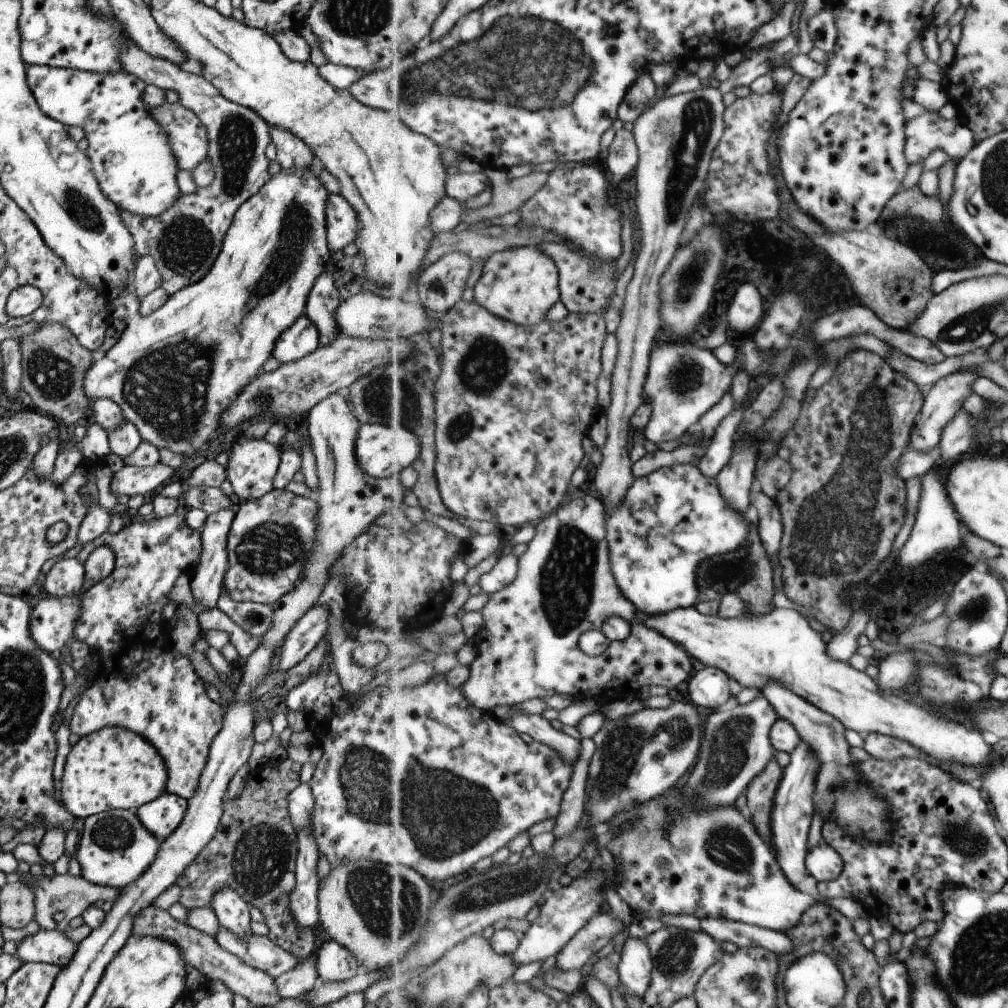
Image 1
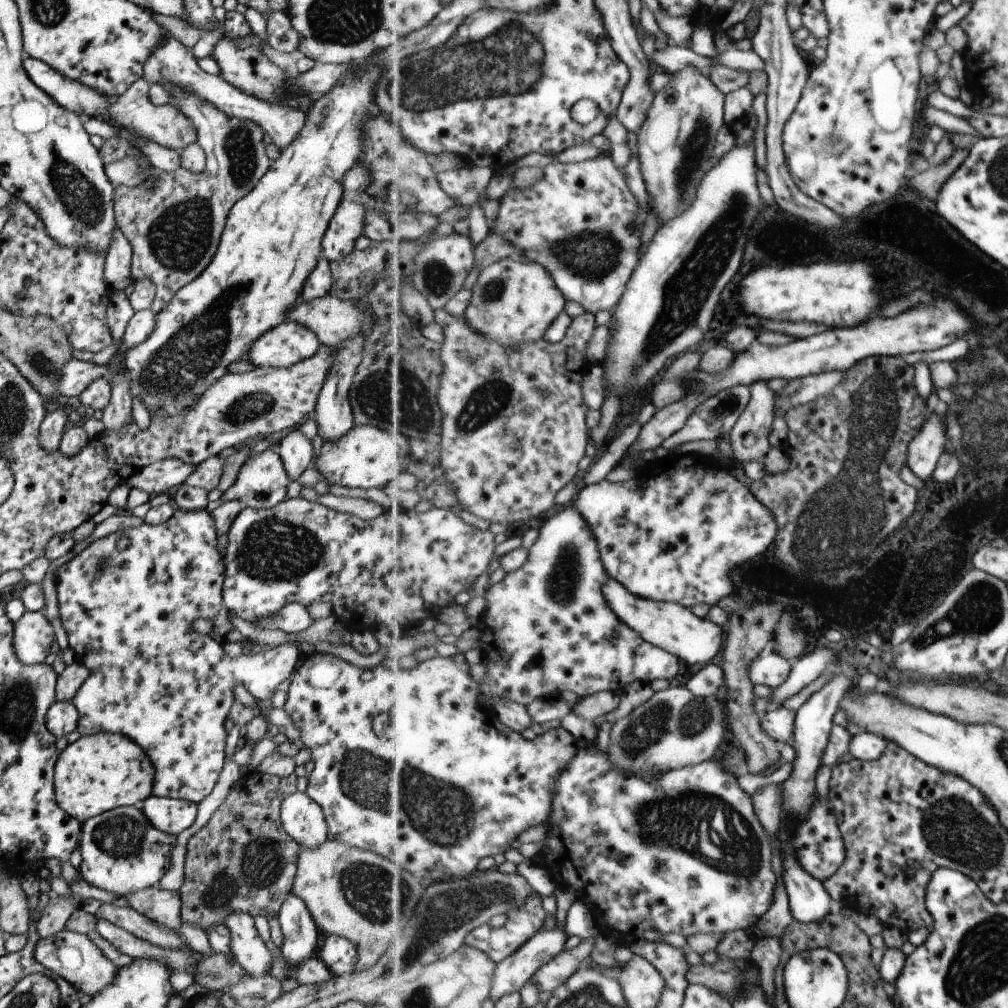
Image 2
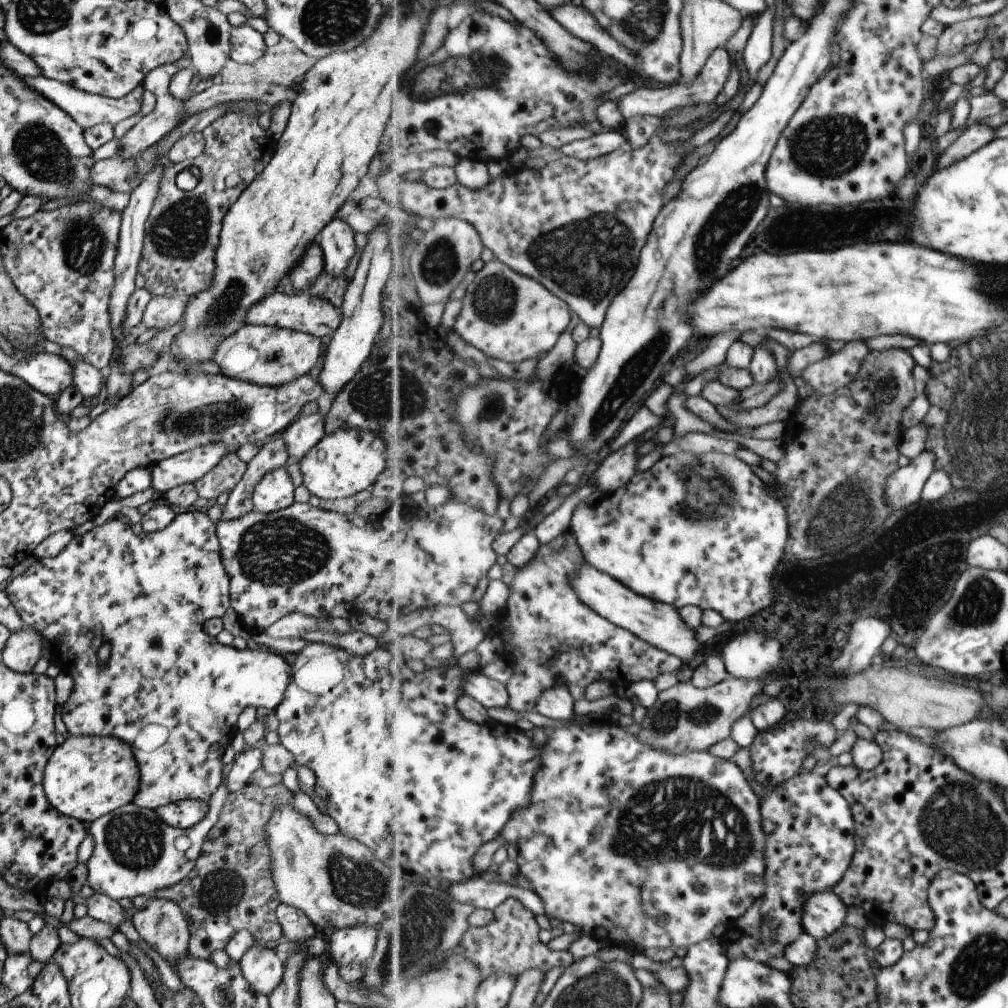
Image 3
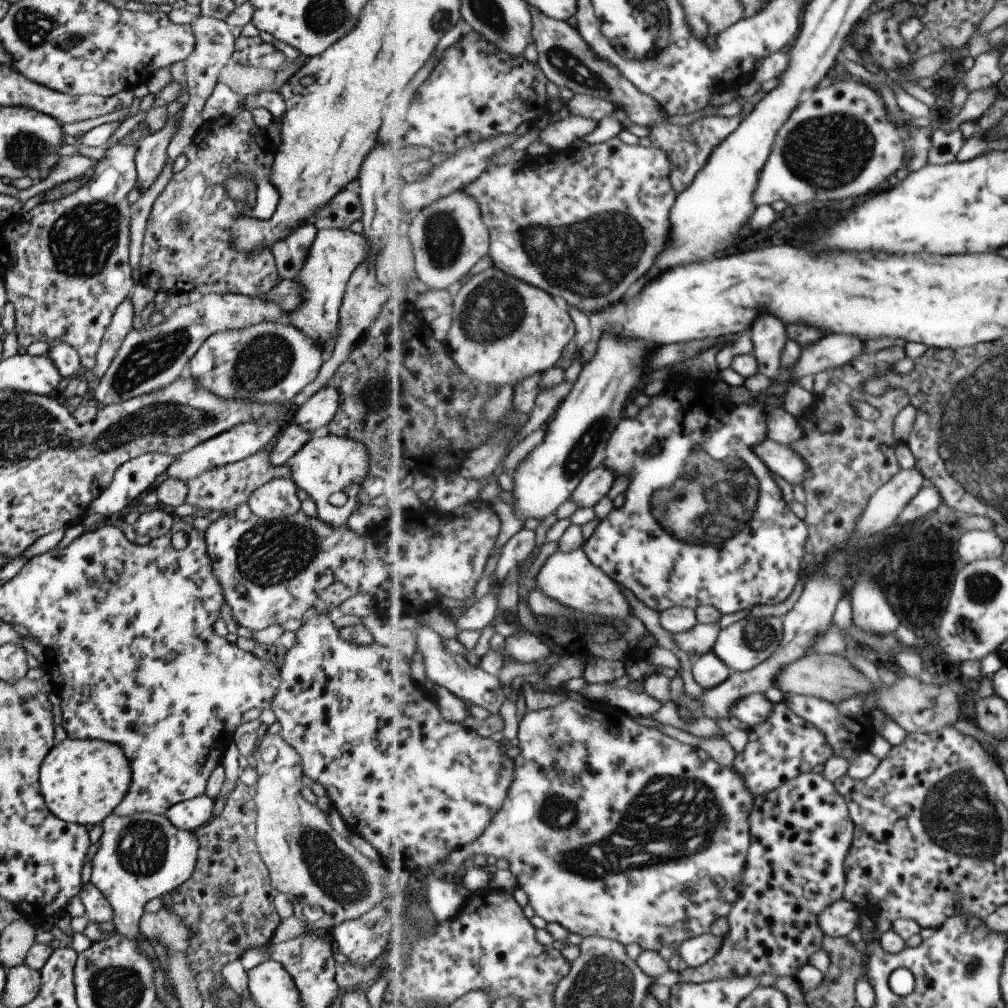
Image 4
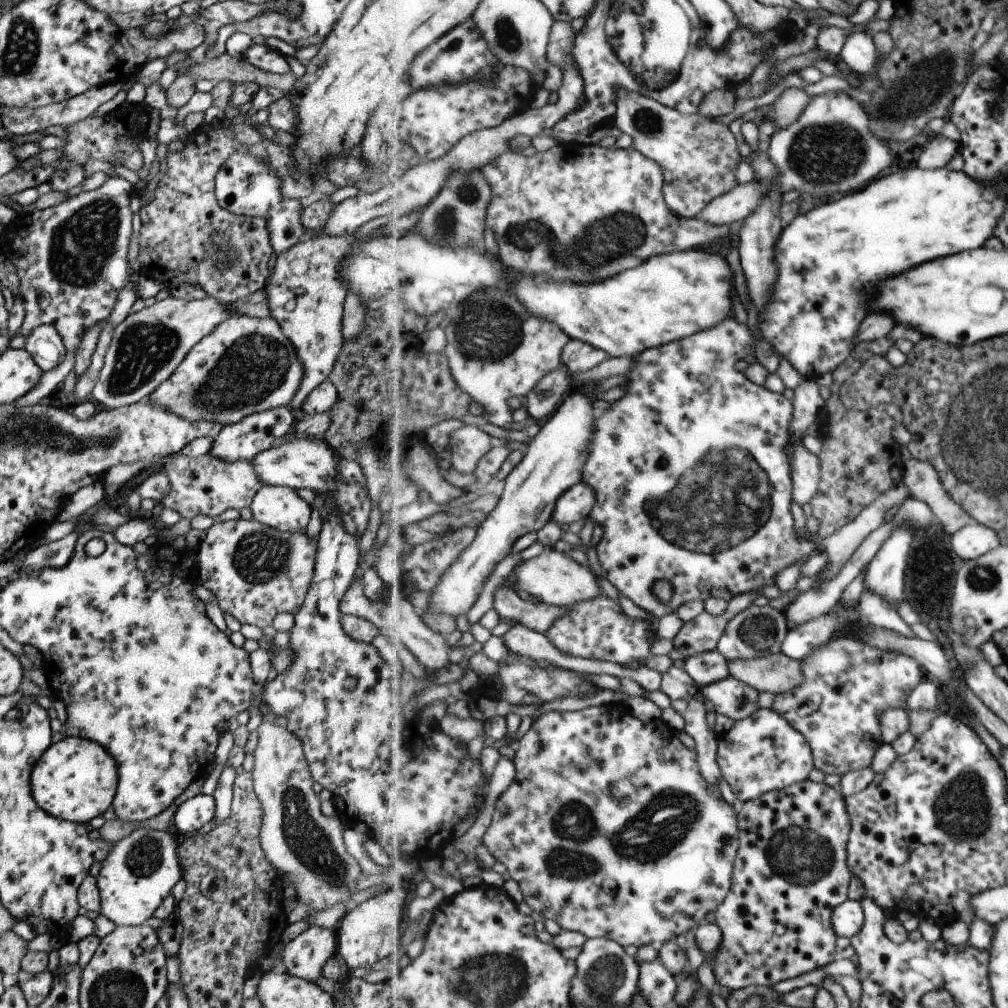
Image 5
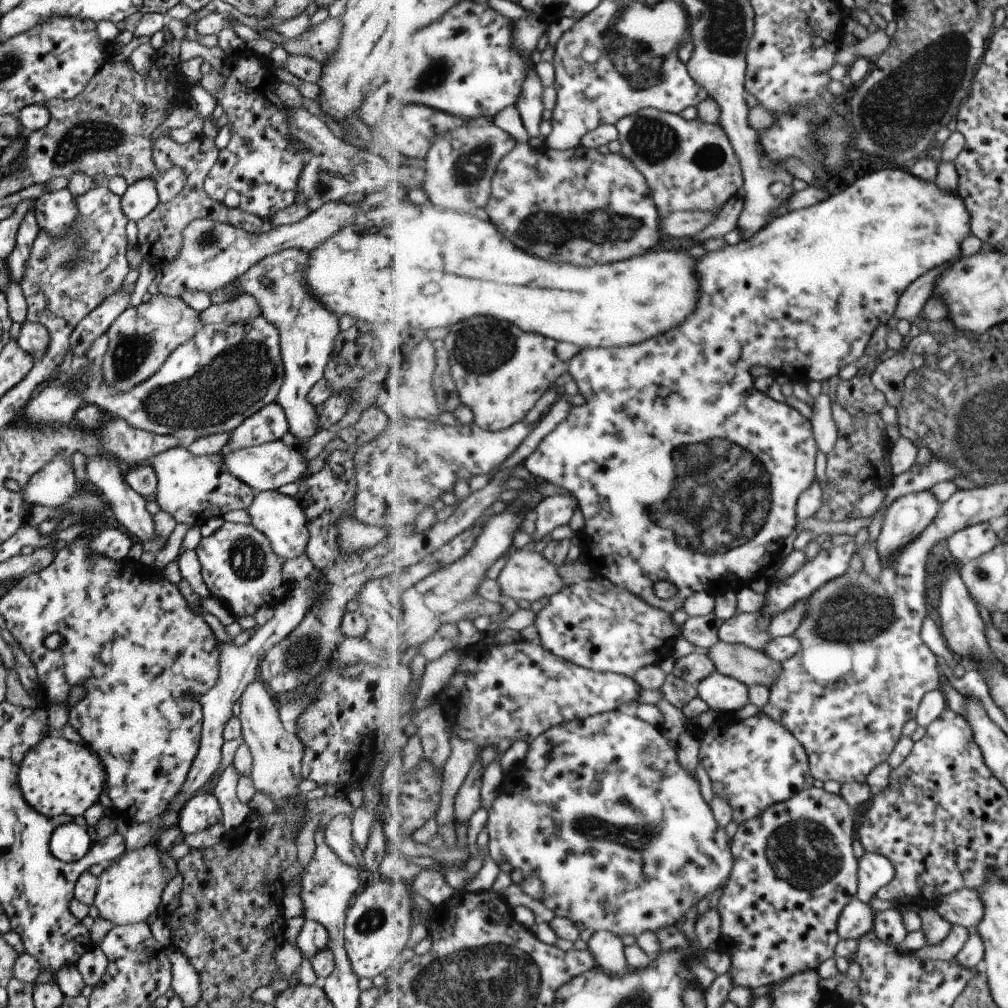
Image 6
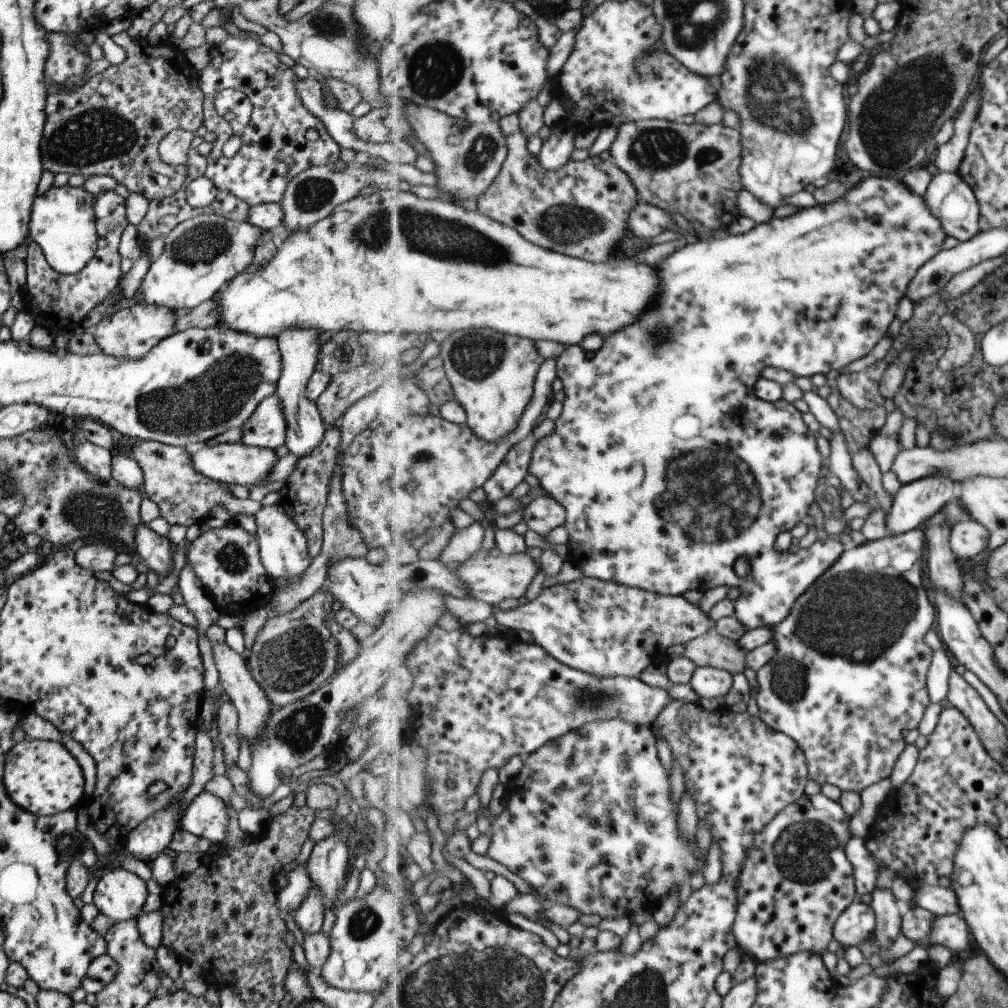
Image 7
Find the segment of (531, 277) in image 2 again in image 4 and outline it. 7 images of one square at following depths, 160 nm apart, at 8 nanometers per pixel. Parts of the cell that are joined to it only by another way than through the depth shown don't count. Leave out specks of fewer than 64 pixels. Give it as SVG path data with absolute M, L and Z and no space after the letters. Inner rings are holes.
M495 264L461 286L450 312L453 320L445 343L452 357L463 374L497 388L505 384L514 387L523 378L555 367L577 332L564 301L529 286Z

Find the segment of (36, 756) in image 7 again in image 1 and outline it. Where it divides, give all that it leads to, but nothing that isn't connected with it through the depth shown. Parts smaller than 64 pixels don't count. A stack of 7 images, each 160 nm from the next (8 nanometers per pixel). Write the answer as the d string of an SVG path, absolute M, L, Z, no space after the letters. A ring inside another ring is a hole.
M105 727L80 737L76 744L70 746L60 778L60 802L80 823L84 818L107 809L133 811L139 808L165 792L167 779L163 759L148 740L127 729Z

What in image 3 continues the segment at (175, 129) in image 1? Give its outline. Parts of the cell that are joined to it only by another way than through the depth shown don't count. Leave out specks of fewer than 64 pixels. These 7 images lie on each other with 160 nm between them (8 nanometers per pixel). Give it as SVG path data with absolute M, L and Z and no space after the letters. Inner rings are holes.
M41 75L36 77L22 77L28 87L36 90L36 93L43 95L48 101L51 101L58 109L66 112L82 129L107 123L110 125L117 124L120 120L125 120L133 114L139 112L141 104L141 94L144 88L137 85L131 92L118 99L110 99L98 94L86 93L72 86L61 84L53 79L45 78Z

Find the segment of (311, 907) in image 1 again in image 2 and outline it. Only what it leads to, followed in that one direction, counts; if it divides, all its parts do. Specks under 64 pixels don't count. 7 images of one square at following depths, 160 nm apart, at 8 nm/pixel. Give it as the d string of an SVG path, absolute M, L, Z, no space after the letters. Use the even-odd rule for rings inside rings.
M291 890L283 899L277 916L282 932L280 953L288 966L288 972L278 978L283 994L297 986L292 978L292 968L298 967L299 962L311 956L315 942L318 942L318 928L304 902Z

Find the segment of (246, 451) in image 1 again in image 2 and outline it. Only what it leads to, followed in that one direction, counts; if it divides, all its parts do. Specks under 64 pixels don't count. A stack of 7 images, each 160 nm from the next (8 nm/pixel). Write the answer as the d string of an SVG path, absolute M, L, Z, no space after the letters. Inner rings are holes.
M270 448L257 454L249 455L239 467L236 478L219 498L222 501L238 500L243 508L268 509L285 500L286 486L289 482L282 460Z

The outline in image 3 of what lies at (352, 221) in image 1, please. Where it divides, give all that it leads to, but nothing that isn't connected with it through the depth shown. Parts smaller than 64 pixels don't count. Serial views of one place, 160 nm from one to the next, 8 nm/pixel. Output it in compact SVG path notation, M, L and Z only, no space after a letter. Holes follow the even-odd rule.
M333 217L317 234L323 259L323 271L341 275L355 252L356 234L339 217Z

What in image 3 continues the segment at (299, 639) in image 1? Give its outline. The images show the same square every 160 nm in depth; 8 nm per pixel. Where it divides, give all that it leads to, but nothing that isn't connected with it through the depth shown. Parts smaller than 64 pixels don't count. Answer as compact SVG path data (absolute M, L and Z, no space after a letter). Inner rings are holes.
M193 508L187 510L187 511L181 511L181 513L173 515L173 518L171 519L171 522L161 530L148 533L145 531L141 531L138 534L135 534L135 532L131 531L131 528L129 526L130 524L119 517L109 518L105 523L103 523L101 526L93 527L91 530L85 532L82 535L74 535L71 537L71 540L67 543L67 546L56 556L53 558L42 558L42 559L36 559L35 563L32 566L29 566L25 572L22 574L19 574L17 577L9 579L6 582L6 588L5 588L5 594L7 595L7 598L10 600L11 604L13 605L13 608L15 609L15 612L19 615L19 618L21 618L23 624L30 626L31 628L35 629L41 636L42 640L47 644L49 647L51 655L53 654L55 656L55 660L51 660L51 663L54 664L54 666L57 666L61 673L69 674L71 678L73 679L73 688L71 689L71 694L67 697L67 700L62 704L61 706L61 718L63 721L63 724L67 730L67 732L70 734L70 736L83 736L83 735L89 735L89 736L98 736L98 737L115 737L119 739L120 741L126 742L131 747L131 752L133 753L134 760L137 763L138 769L139 769L139 784L138 789L136 790L135 796L132 798L133 804L135 806L138 806L142 809L149 809L149 810L155 810L158 806L175 802L181 799L199 799L200 801L206 801L211 794L213 794L213 791L217 786L219 786L219 782L221 782L221 770L223 770L223 764L221 763L221 756L223 754L223 751L225 750L225 747L230 744L230 741L234 734L237 732L236 728L236 720L239 716L240 710L243 710L246 706L252 706L255 708L266 708L268 711L273 710L279 702L281 702L282 694L285 688L287 688L287 683L290 677L290 664L283 659L283 656L278 654L277 652L274 652L273 650L268 650L263 647L259 647L255 650L250 649L243 649L243 650L237 650L233 647L230 647L229 645L221 645L215 637L209 636L203 629L202 626L206 622L206 620L209 620L213 617L221 617L222 614L225 614L225 610L229 608L228 604L228 580L229 577L227 576L227 573L224 571L223 565L221 564L221 557L219 552L219 543L216 537L216 524L211 522L211 520L207 517L205 514L205 511L202 510L195 510ZM102 644L108 644L109 645L109 662L105 664L105 666L100 666L99 662L97 662L97 648L101 646Z

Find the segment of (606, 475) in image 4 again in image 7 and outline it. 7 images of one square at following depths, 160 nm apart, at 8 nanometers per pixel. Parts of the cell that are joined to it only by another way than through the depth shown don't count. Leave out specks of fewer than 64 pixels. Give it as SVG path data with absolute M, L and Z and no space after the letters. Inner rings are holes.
M549 495L531 500L522 513L527 529L541 536L547 536L557 526L565 526L567 517L563 503Z

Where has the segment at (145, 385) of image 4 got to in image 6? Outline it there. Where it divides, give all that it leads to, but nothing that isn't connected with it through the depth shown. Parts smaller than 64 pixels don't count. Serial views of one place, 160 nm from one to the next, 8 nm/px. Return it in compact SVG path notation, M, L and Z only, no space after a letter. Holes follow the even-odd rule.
M161 293L151 295L146 302L121 311L104 332L108 343L100 361L102 381L119 393L130 390L148 379L168 357L170 352L189 339L203 326L198 312L191 309L181 297Z

